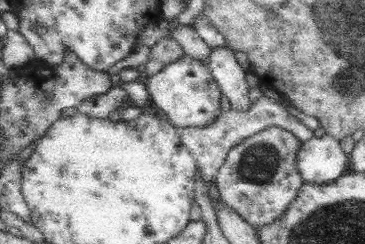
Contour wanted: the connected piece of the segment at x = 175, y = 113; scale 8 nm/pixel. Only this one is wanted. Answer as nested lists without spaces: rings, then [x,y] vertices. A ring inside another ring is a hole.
[[[185,54],[178,62],[170,63],[147,81],[152,108],[161,110],[176,127],[210,127],[223,113],[221,87],[209,68],[208,60],[196,60]]]

